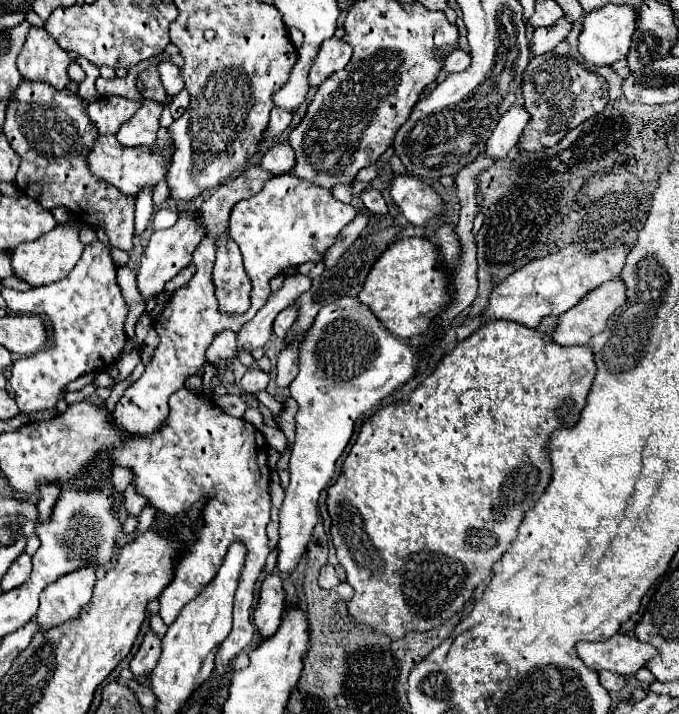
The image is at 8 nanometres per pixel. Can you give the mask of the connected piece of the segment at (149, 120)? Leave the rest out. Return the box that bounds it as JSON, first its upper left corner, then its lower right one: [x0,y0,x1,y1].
[117,100,163,146]

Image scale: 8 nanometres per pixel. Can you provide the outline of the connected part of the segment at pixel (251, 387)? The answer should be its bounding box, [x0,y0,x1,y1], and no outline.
[241,368,269,394]

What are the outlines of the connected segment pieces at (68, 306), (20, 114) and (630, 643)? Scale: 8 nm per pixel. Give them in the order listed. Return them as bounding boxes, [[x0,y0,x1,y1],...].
[[3,240,129,414],[3,80,135,252],[575,632,657,676]]

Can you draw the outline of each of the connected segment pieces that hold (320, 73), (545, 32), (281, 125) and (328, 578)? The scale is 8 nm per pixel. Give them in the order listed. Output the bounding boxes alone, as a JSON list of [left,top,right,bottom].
[[309,38,353,86],[531,16,573,56],[263,108,291,140],[317,564,339,588]]

